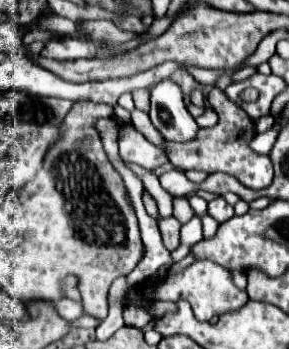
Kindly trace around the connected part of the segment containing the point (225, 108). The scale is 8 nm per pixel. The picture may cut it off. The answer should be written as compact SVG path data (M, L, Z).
M217 86L209 92L207 100L209 100L209 106L217 112L219 122L213 126L213 130L211 128L199 128L195 140L191 140L191 142L179 144L179 142L165 140L165 150L167 150L169 162L179 166L179 168L185 168L185 170L203 170L207 174L225 172L225 174L235 176L241 184L255 188L255 190L267 188L271 184L271 178L273 178L271 160L269 160L269 156L261 156L247 146L249 140L255 136L253 122Z

